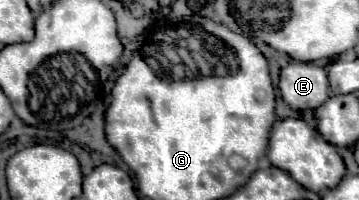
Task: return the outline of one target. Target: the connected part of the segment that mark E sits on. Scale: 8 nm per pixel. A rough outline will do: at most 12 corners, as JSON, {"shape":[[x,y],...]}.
{"shape":[[290,62],[278,84],[292,110],[318,108],[328,100],[326,70]]}

